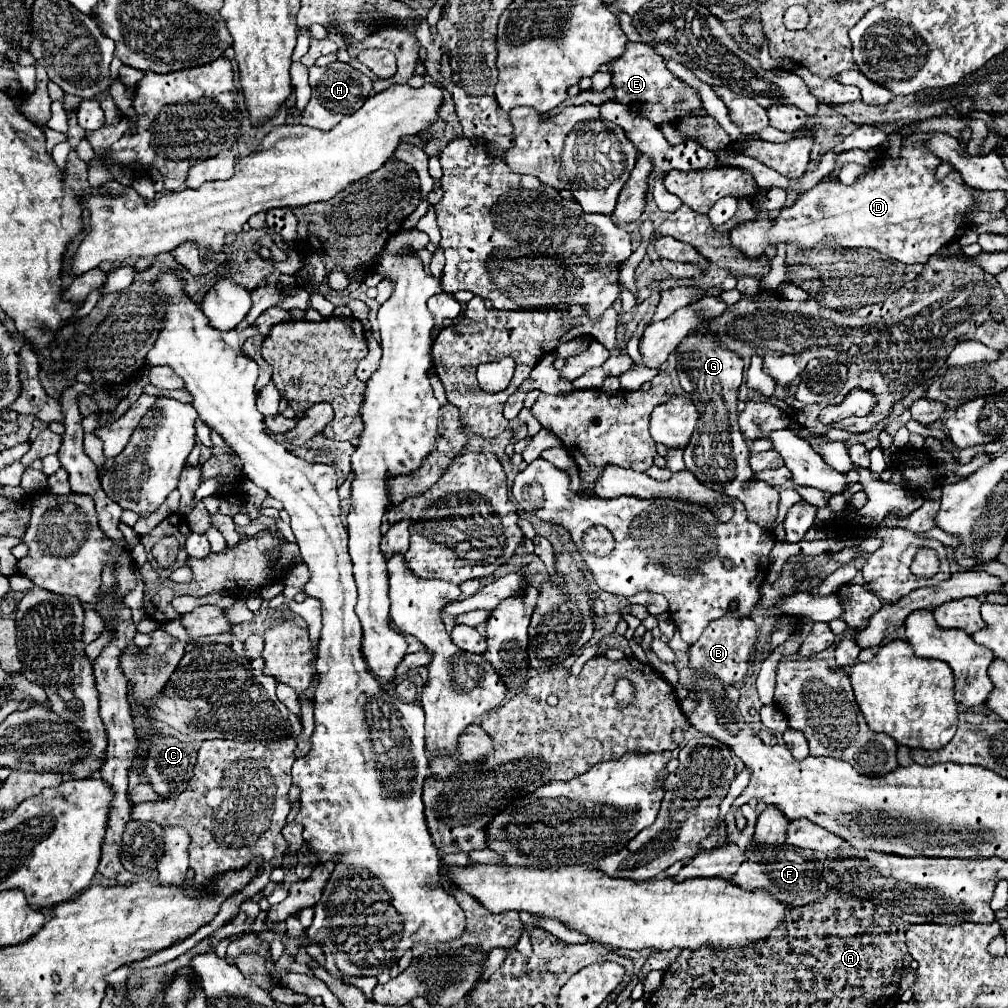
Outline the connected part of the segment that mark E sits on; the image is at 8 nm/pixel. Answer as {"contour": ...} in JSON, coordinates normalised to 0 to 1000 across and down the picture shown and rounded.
{"contour":[[[623,43],[619,55],[607,63],[607,84],[615,102],[631,106],[651,124],[665,122],[669,116],[677,116],[694,106],[694,94],[685,84],[669,76],[661,68],[659,59],[653,57],[653,53],[649,53],[649,49],[639,43]]]}

